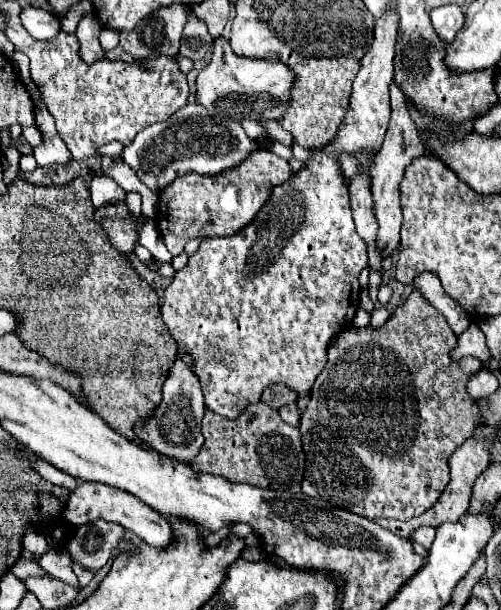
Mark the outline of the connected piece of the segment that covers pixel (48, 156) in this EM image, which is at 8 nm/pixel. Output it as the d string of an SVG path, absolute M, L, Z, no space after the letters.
M43 133L43 145L33 147L33 155L35 155L35 161L39 167L49 167L53 163L68 163L72 160L63 139L59 135L45 137L45 133Z

